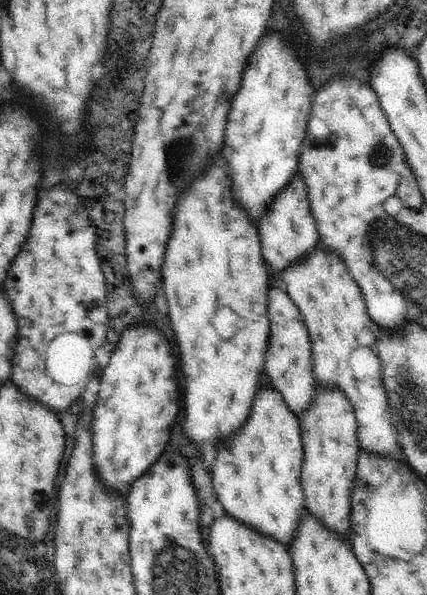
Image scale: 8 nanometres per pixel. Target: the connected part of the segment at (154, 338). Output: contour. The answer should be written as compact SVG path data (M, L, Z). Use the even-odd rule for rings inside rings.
M131 325L123 331L101 375L99 399L93 413L95 463L109 489L121 491L121 487L131 485L169 445L171 427L181 405L175 373L177 359L173 347L159 329L153 325Z

